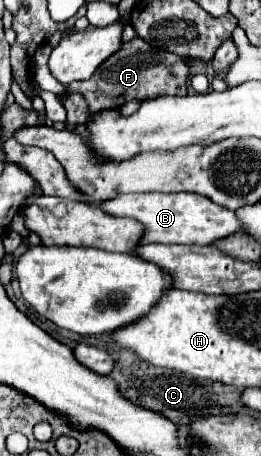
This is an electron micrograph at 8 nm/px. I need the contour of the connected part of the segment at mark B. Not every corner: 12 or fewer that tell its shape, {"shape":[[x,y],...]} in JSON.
{"shape":[[193,192],[121,194],[111,216],[143,224],[141,244],[213,244],[235,212]]}

